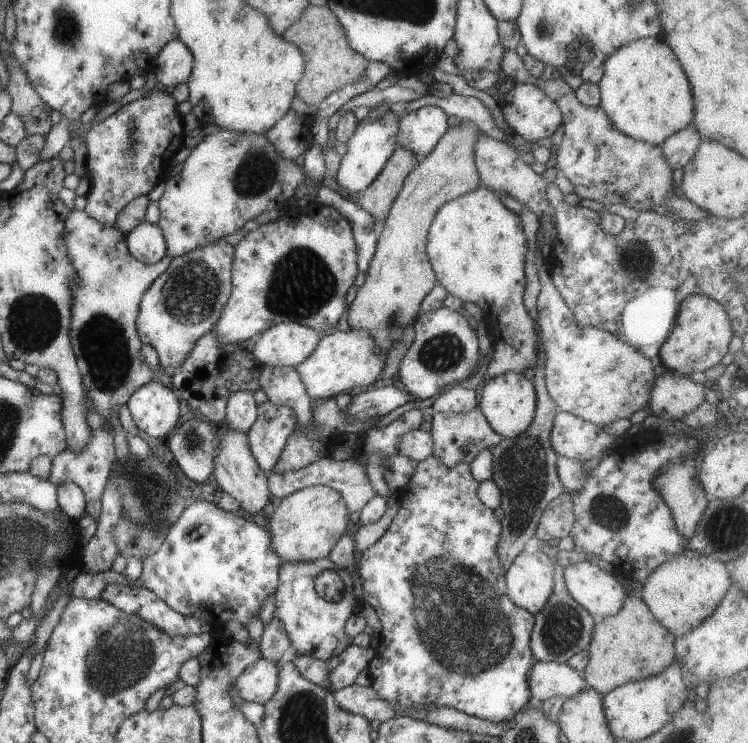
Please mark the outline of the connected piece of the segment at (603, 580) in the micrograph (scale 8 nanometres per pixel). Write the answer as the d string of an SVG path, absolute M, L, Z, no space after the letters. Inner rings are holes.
M579 561L564 568L563 578L577 604L596 619L616 615L628 595L616 574L589 561Z

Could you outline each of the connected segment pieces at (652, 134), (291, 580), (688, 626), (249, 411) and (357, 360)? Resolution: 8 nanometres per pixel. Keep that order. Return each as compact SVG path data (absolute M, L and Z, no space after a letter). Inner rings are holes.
M658 37L642 38L621 47L605 61L603 68L604 77L598 83L601 93L599 106L618 131L634 140L661 146L670 136L693 124L695 107L688 78L674 50L660 42Z
M327 557L306 563L282 563L279 569L279 584L272 603L276 606L274 619L277 619L287 636L291 645L297 653L306 653L314 659L328 661L334 653L343 652L352 644L345 634L345 625L348 618L358 611L359 602L353 594L354 581L350 573L340 569ZM334 571L339 574L344 582L346 590L343 599L338 603L326 602L315 592L315 580L318 575Z
M678 556L660 564L643 583L641 600L652 612L655 620L675 637L687 634L692 628L709 618L731 588L730 566L703 556Z
M247 391L236 392L227 403L224 423L230 429L248 433L258 417L255 394Z
M352 329L349 332L336 331L324 335L318 347L295 368L313 405L337 398L342 392L357 386L376 383L385 368L386 355L376 348L374 339L367 331Z

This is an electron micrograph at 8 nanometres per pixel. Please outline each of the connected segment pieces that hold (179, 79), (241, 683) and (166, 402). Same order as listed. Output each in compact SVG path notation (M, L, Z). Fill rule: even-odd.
M178 38L167 43L158 54L153 73L166 88L186 82L193 70L193 55Z
M257 659L233 683L232 690L235 698L264 705L275 694L277 675L276 663Z
M156 378L138 388L126 406L139 430L161 439L177 428L179 405L177 394Z

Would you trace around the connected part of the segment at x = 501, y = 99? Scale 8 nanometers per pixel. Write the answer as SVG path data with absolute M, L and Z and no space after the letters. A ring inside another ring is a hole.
M516 82L508 94L496 95L498 105L502 109L504 119L512 133L518 134L524 141L534 143L552 137L563 125L561 109L556 101L550 99L543 89L532 84Z

